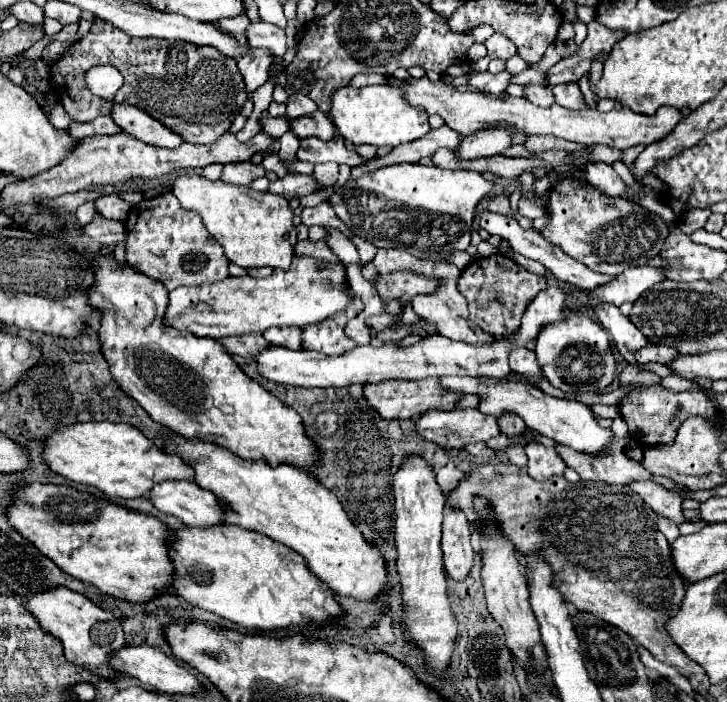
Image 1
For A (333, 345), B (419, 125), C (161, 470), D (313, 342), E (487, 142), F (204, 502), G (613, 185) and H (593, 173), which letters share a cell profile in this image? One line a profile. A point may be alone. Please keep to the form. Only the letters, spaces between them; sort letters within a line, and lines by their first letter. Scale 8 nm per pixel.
A D
B
C
E
F
G H

